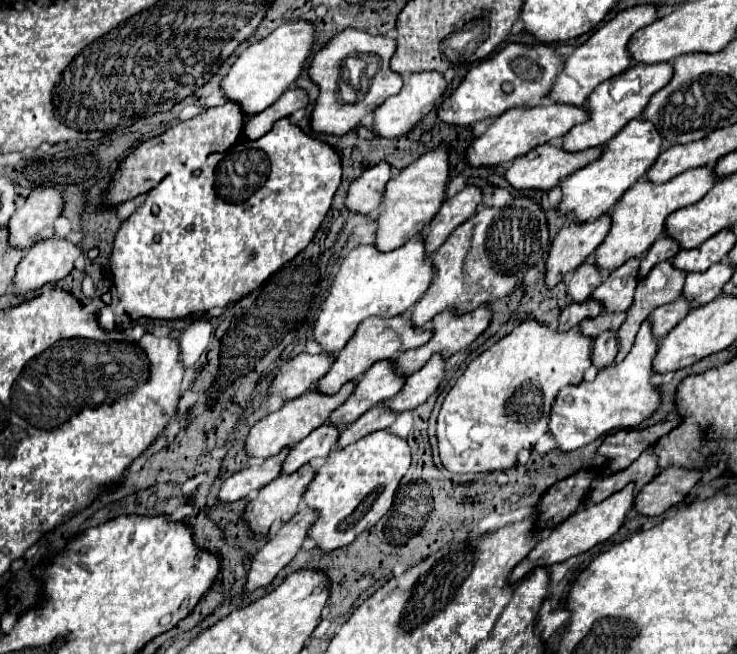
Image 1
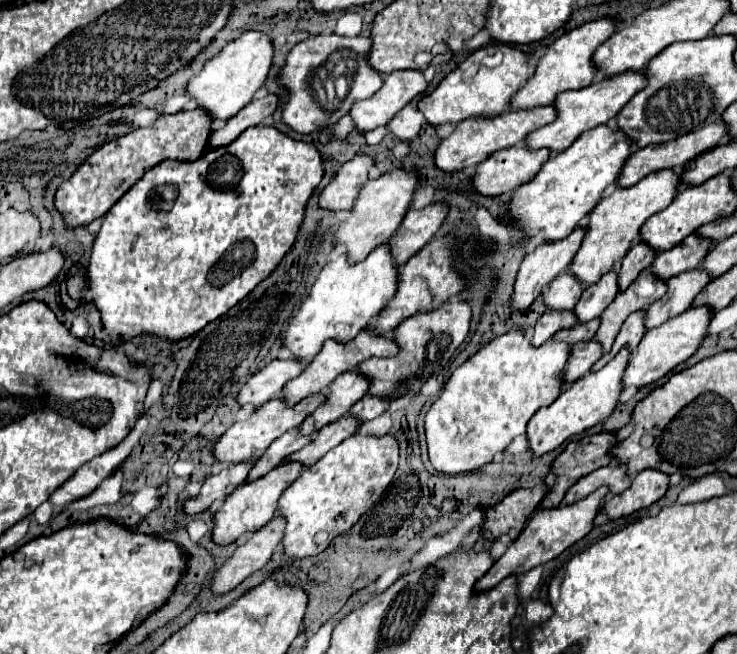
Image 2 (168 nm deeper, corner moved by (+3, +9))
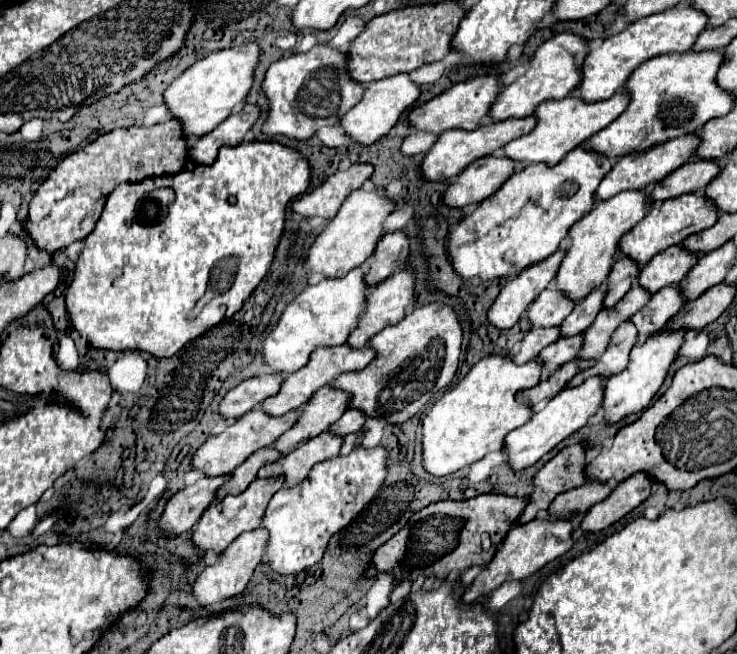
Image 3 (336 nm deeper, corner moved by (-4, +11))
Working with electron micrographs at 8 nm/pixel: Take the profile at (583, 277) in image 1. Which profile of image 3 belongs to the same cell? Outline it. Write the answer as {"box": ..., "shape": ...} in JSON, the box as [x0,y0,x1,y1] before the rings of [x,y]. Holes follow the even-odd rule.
{"box":[527,286,575,328],"shape":[[[549,286],[535,298],[531,308],[527,310],[527,316],[531,326],[545,326],[545,328],[559,326],[573,308],[575,308],[575,302],[567,298],[563,290]]]}

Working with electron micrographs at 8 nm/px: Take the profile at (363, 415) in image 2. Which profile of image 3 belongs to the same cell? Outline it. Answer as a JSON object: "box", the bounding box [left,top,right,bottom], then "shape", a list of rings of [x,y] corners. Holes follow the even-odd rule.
{"box":[329,408,367,436],"shape":[[[349,408],[329,430],[345,436],[345,434],[351,434],[351,432],[359,432],[365,422],[367,422],[367,414],[363,414],[357,408]]]}

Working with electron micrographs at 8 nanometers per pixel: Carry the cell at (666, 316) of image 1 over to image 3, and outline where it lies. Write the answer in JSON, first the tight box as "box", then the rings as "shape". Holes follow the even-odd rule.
{"box":[567,320,637,386],"shape":[[[631,320],[623,322],[613,338],[611,338],[611,344],[607,346],[605,354],[597,360],[597,364],[593,368],[587,368],[583,372],[579,372],[567,386],[579,386],[581,382],[585,382],[587,378],[591,376],[611,376],[611,374],[617,374],[621,372],[623,368],[627,368],[629,364],[629,354],[631,354],[631,348],[635,346],[635,340],[637,340],[637,328]]]}

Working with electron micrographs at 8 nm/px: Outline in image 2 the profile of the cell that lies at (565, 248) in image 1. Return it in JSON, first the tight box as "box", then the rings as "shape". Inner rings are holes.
{"box":[510,228,584,312],"shape":[[[576,228],[568,238],[560,240],[560,242],[546,242],[546,244],[540,244],[532,254],[528,254],[528,256],[524,258],[524,262],[520,264],[520,270],[518,270],[518,274],[516,274],[514,294],[510,296],[510,306],[512,306],[512,310],[518,310],[518,312],[526,310],[526,308],[536,300],[536,296],[540,294],[540,290],[542,290],[548,282],[552,282],[552,278],[556,278],[558,274],[566,272],[568,262],[572,262],[576,250],[580,248],[582,238],[584,238],[584,230],[582,230],[582,228]]]}

